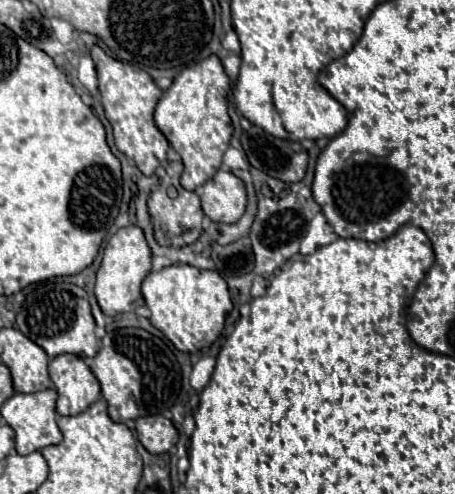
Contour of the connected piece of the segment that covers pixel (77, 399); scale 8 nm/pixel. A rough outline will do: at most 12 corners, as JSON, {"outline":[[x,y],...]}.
{"outline":[[83,358],[49,360],[57,412],[81,414],[101,398]]}

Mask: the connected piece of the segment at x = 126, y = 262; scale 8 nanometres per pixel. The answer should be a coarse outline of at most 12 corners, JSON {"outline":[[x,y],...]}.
{"outline":[[139,226],[117,230],[97,270],[107,316],[143,304],[151,248]]}

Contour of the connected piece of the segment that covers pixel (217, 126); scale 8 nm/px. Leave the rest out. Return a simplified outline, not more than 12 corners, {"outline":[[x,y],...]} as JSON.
{"outline":[[217,56],[185,66],[155,124],[197,190],[223,162],[231,82]]}

